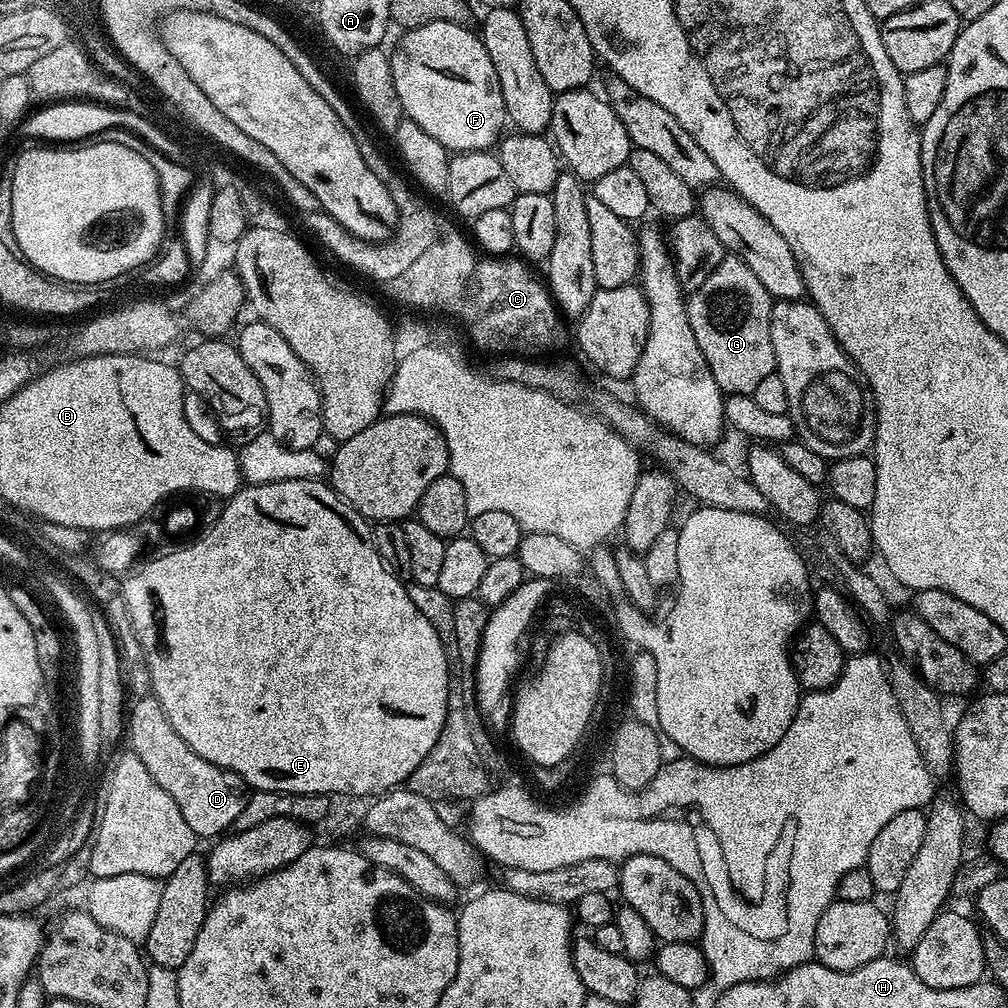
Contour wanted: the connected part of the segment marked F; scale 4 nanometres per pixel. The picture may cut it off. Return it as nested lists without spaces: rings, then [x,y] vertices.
[[[454,22],[409,28],[390,56],[394,90],[398,90],[405,117],[418,122],[430,138],[438,138],[452,154],[491,149],[506,125],[504,95],[494,62],[486,54],[483,39],[470,29]]]

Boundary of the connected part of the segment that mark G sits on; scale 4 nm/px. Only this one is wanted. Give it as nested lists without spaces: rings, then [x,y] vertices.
[[[729,255],[718,270],[687,297],[686,303],[690,330],[694,330],[698,350],[702,350],[702,358],[706,358],[706,366],[710,366],[710,374],[714,374],[714,382],[718,382],[721,392],[750,396],[762,378],[775,373],[774,342],[770,342],[774,298],[766,286],[758,282],[758,274],[754,274],[746,262]]]

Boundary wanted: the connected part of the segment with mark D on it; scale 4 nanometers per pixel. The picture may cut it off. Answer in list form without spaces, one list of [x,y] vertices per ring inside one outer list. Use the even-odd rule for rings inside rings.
[[[141,696],[135,703],[126,716],[126,740],[132,743],[129,744],[131,751],[142,758],[146,770],[150,770],[150,778],[178,802],[186,826],[194,830],[197,838],[223,837],[235,825],[238,814],[242,814],[242,806],[246,806],[250,795],[248,784],[238,774],[214,766],[206,762],[206,758],[194,754],[194,750],[178,738],[155,696]]]

